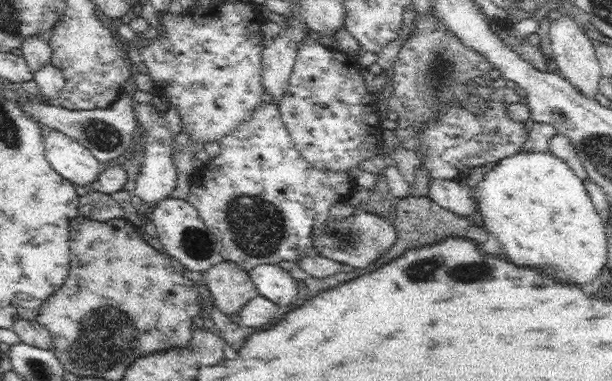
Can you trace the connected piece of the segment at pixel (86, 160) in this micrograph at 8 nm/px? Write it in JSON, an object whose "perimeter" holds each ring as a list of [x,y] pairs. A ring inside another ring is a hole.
{"perimeter":[[[58,130],[45,132],[43,142],[50,166],[68,182],[88,187],[104,167],[88,148]]]}

